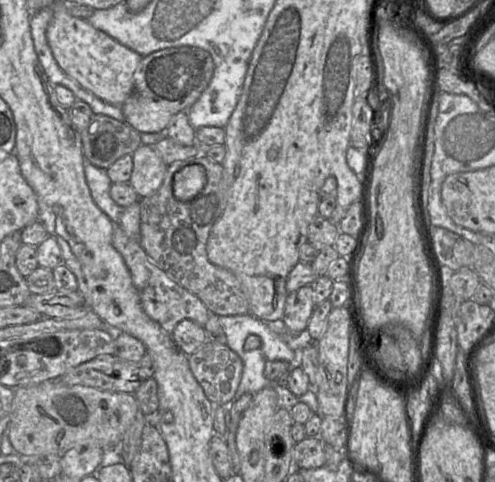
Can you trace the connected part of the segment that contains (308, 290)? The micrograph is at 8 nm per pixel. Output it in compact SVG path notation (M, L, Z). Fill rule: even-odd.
M306 285L287 296L282 321L290 333L302 333L307 329L314 310L313 285Z

